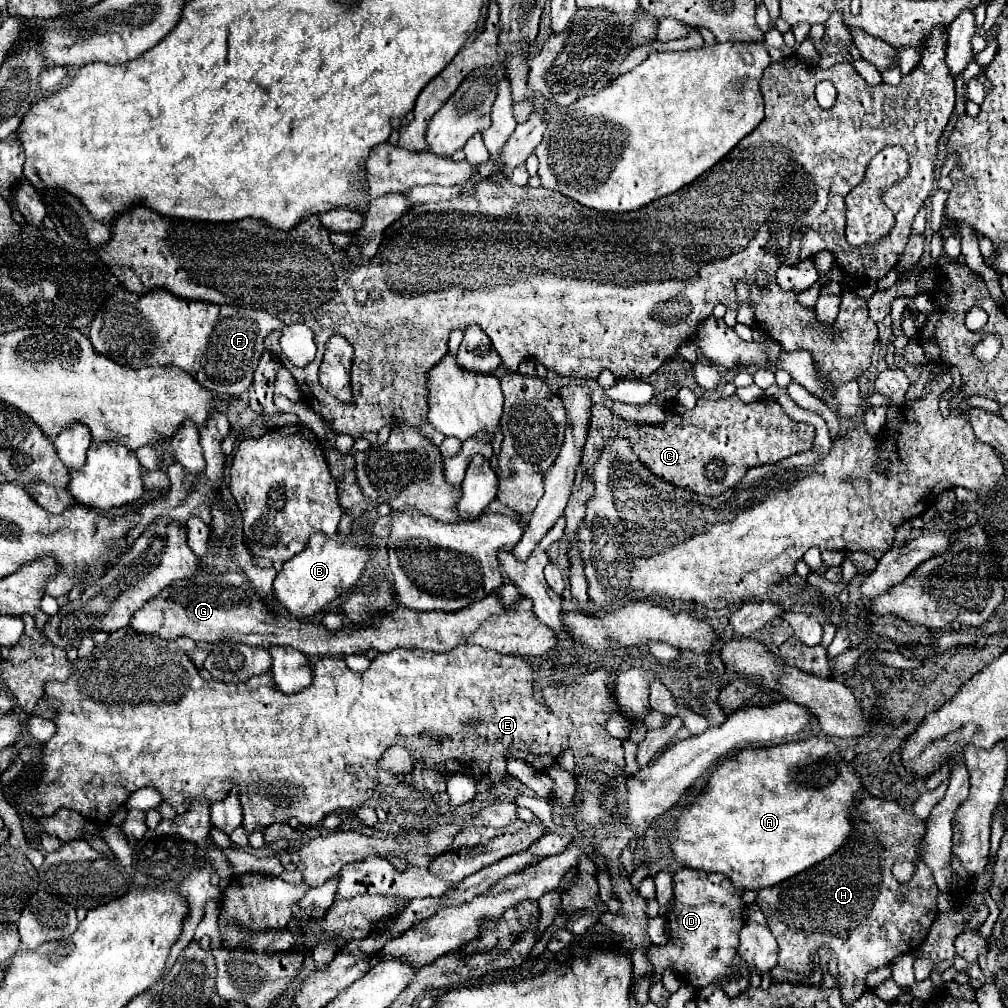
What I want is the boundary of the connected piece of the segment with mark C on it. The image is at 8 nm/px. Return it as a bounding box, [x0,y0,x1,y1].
[565,396,815,540]

